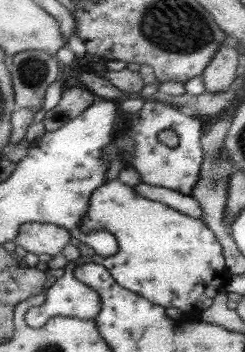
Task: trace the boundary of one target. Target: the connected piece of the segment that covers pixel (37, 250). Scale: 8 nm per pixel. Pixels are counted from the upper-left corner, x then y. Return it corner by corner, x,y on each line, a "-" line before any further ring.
26,222
19,226
16,236
17,246
32,254
57,255
70,243
72,236
68,230
58,225
40,222

